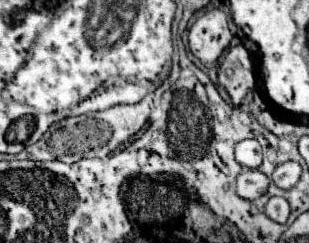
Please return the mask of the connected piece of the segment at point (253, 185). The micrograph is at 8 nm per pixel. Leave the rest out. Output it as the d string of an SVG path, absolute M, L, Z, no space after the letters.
M243 170L237 176L237 194L243 200L257 200L267 192L269 178L259 170Z

